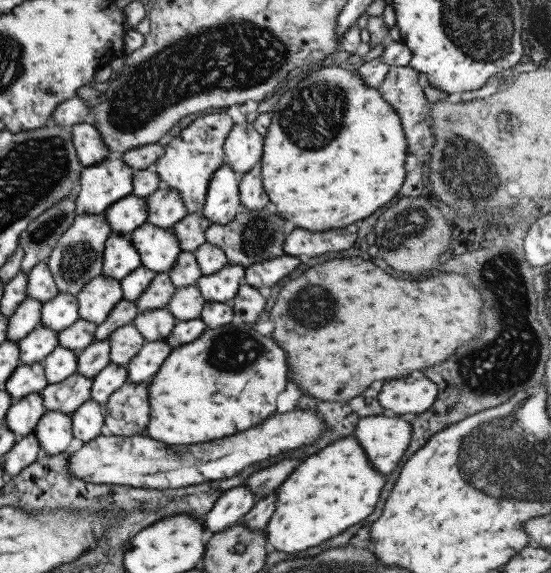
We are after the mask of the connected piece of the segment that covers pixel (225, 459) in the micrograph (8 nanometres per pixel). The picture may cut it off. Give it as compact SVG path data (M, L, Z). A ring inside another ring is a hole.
M287 411L273 413L263 423L235 433L231 437L223 437L219 441L207 441L207 445L163 445L151 437L135 434L129 437L103 436L85 442L81 448L73 450L67 458L67 471L71 477L81 481L91 481L95 485L128 485L129 487L145 487L145 489L165 489L165 487L185 488L188 485L225 479L237 475L247 465L265 461L269 457L277 457L283 453L291 453L293 449L311 445L327 426L317 412Z

